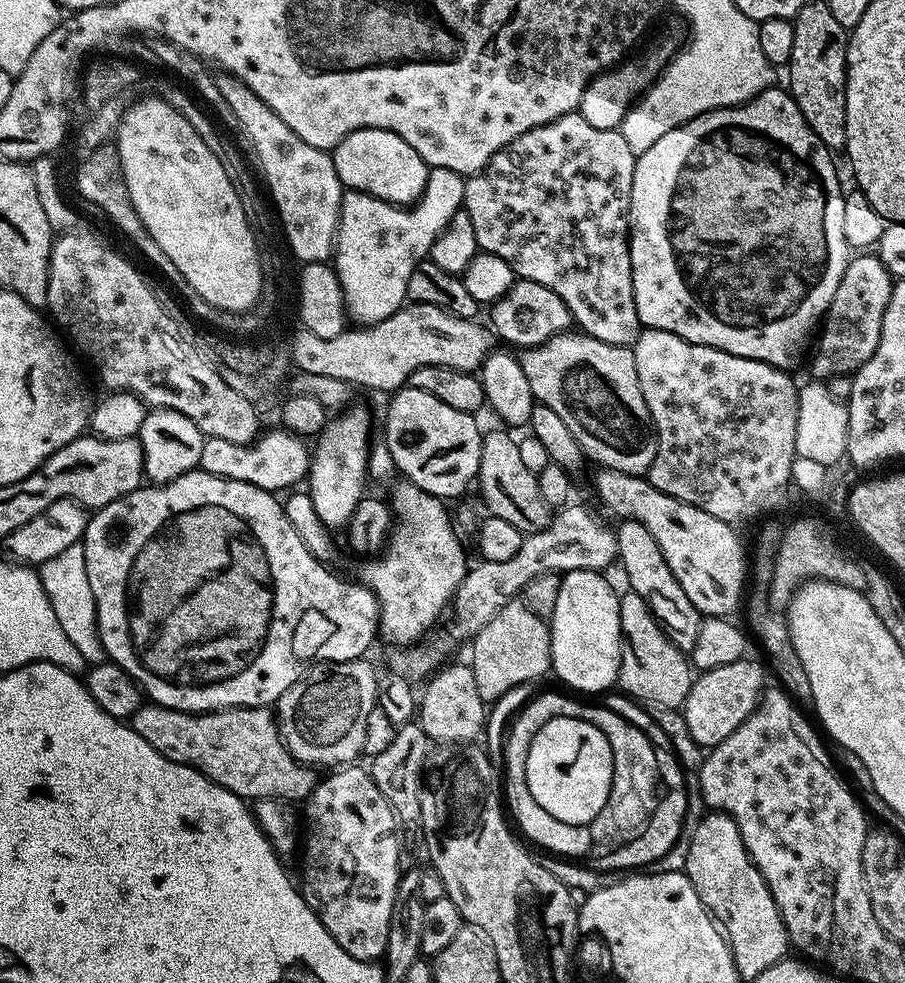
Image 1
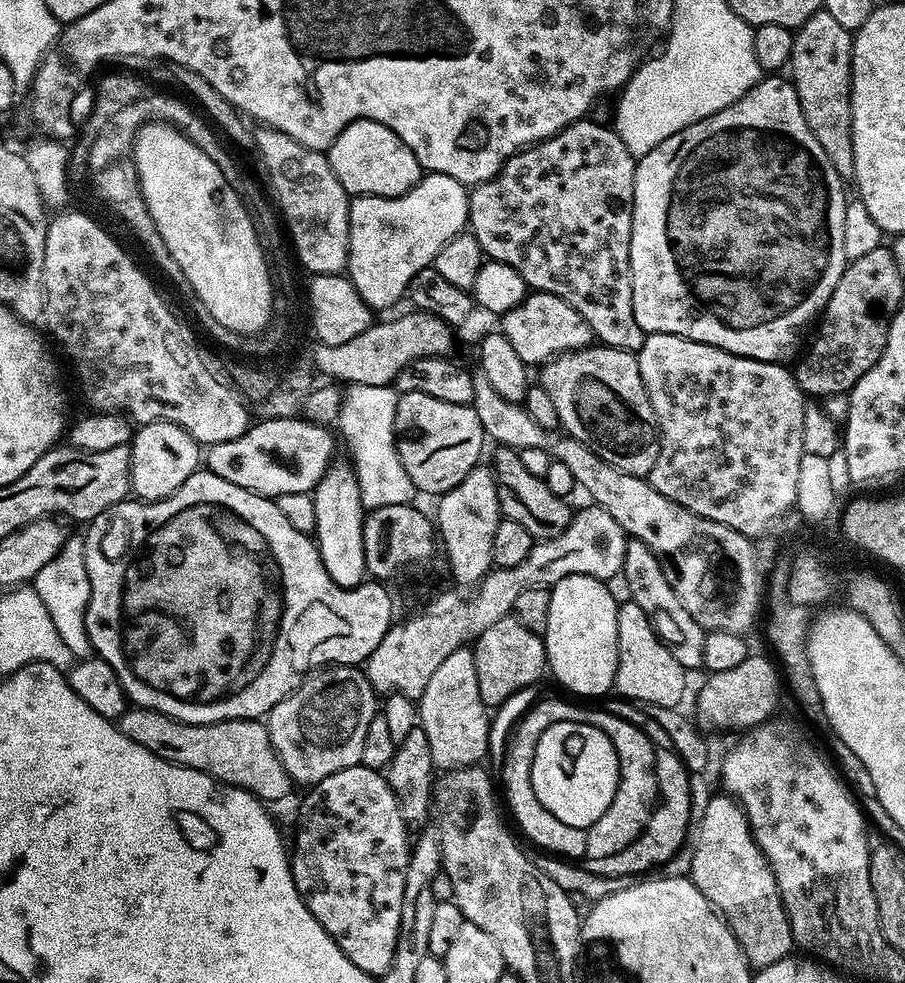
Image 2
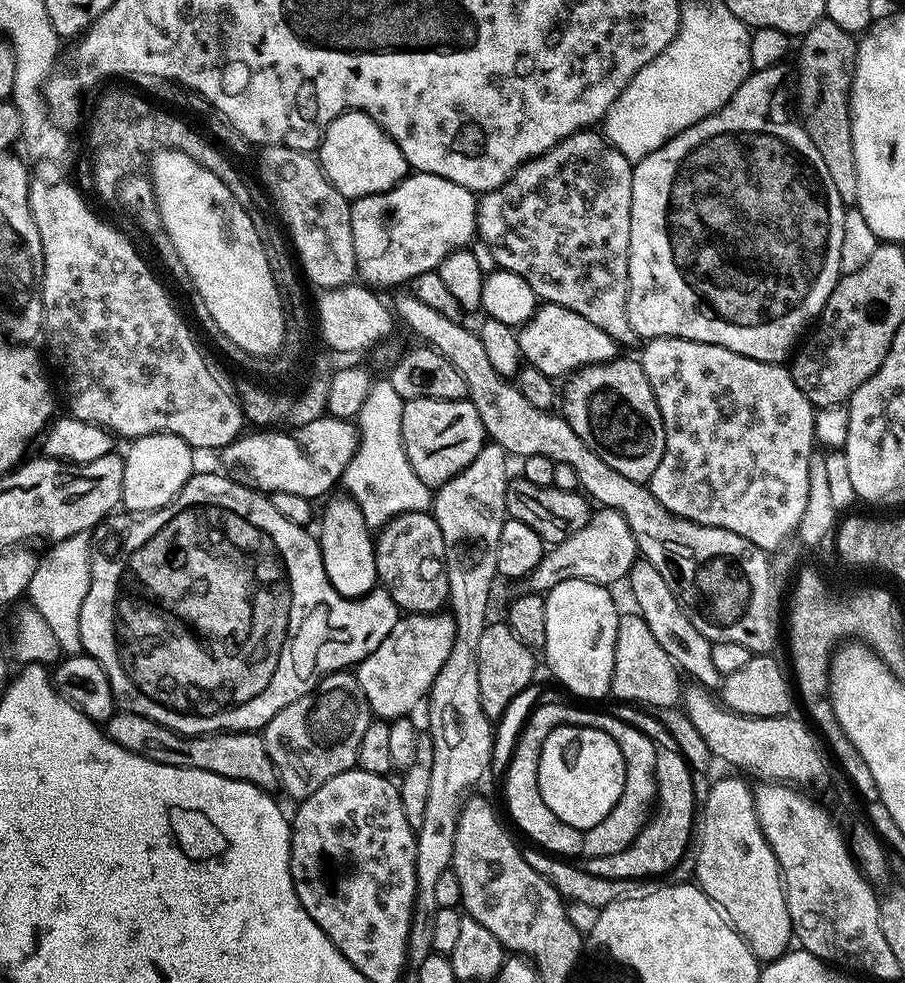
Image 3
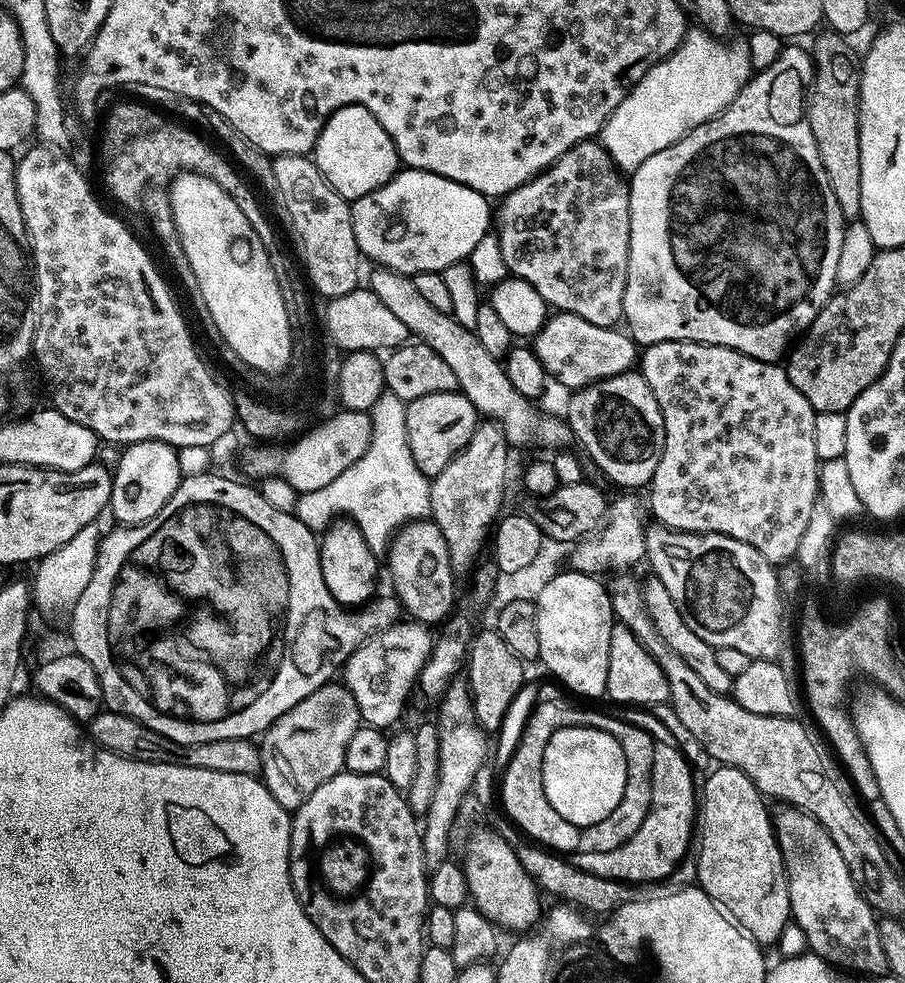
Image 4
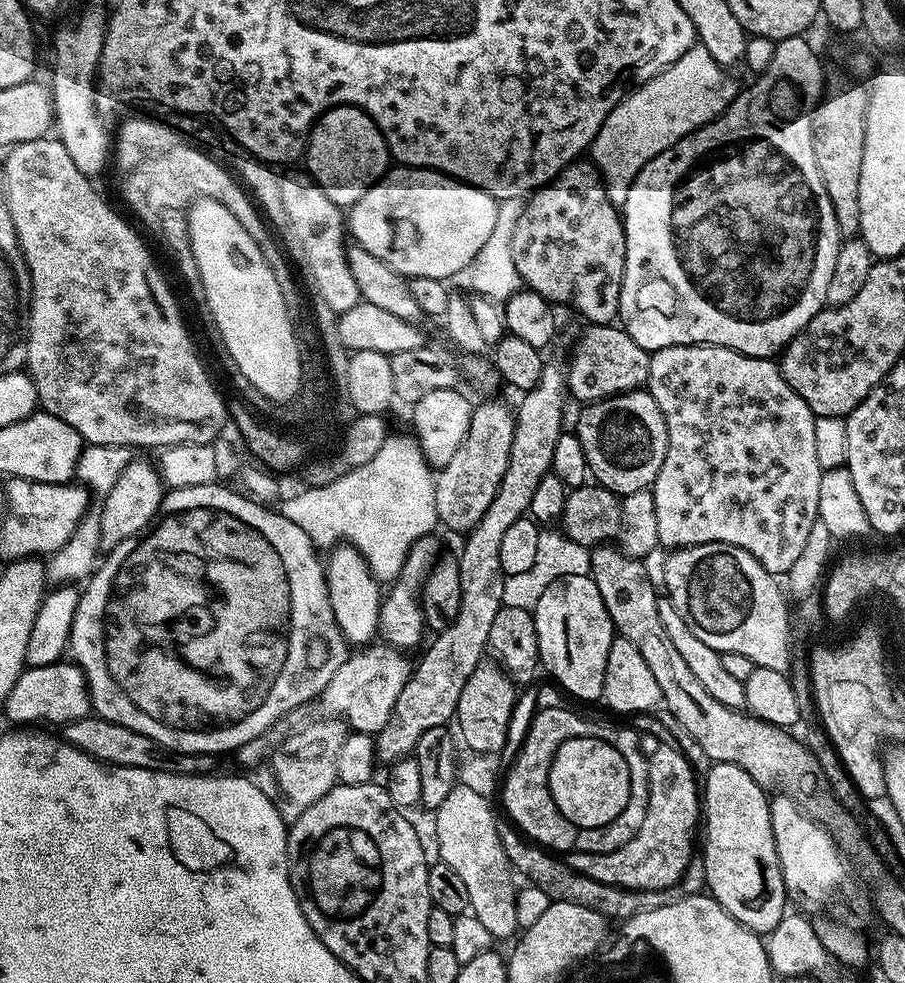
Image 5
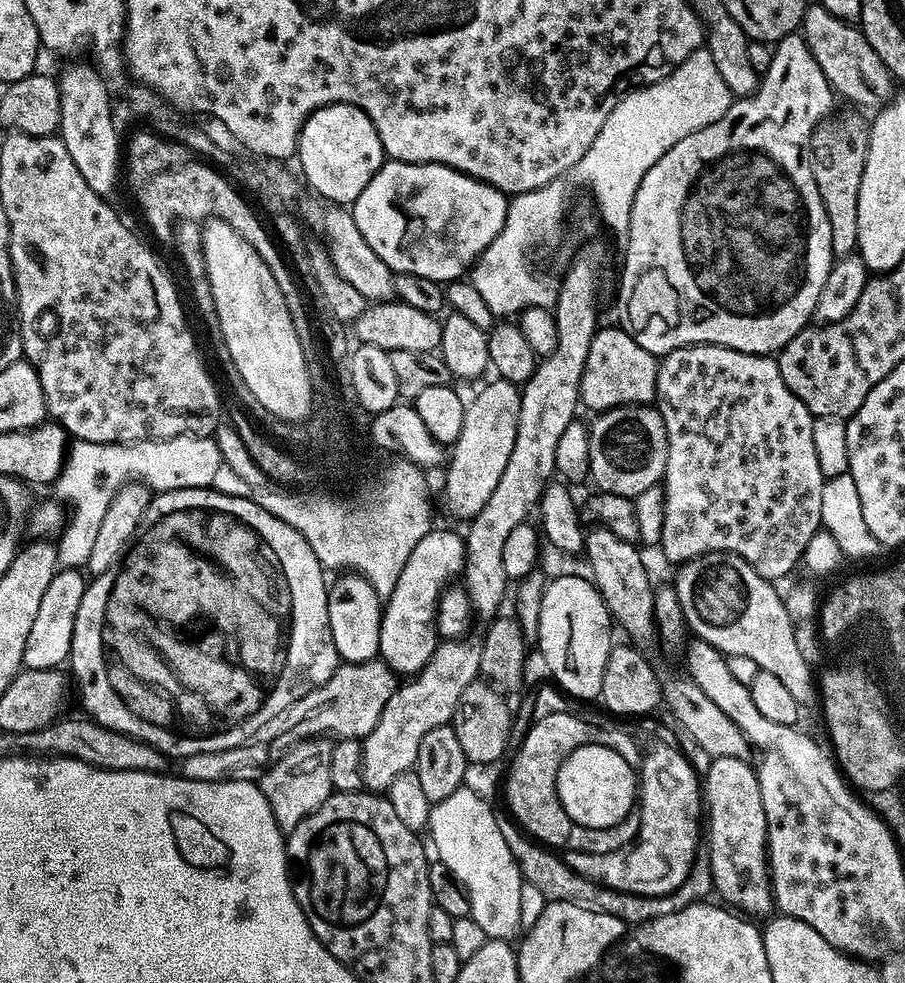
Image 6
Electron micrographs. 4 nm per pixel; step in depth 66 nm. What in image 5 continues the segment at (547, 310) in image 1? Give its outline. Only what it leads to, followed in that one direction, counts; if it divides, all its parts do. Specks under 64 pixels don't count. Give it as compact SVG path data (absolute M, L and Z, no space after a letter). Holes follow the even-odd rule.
M593 324L585 327L580 336L580 356L566 364L566 388L576 400L591 402L605 400L608 396L617 396L623 392L643 389L648 383L650 353L638 346L623 327L612 324Z

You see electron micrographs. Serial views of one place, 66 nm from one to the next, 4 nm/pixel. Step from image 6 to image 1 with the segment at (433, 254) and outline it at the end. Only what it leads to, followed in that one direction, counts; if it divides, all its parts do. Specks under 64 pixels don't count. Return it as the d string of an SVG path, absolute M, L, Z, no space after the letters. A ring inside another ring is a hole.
M432 168L430 172L430 186L424 189L423 196L411 206L401 206L398 204L387 204L384 200L379 200L373 196L368 196L364 192L345 191L342 202L340 203L340 221L336 227L336 246L334 249L334 267L336 269L336 277L342 286L342 294L344 295L344 306L349 317L352 316L357 325L371 326L382 322L386 318L390 318L399 308L405 307L408 291L406 290L406 282L410 282L410 274L414 274L414 266L418 266L418 262L425 259L428 251L434 246L434 242L439 238L440 231L450 222L450 218L454 218L454 214L461 211L464 202L464 182L465 177L459 176L454 170L446 170L445 168Z

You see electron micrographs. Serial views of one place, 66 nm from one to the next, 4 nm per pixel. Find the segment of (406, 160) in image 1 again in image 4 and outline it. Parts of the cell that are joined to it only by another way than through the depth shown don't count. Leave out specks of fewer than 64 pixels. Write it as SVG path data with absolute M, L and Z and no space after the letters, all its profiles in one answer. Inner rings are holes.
M342 106L328 117L316 139L314 159L322 178L346 201L386 186L401 171L400 155L386 130L366 106Z

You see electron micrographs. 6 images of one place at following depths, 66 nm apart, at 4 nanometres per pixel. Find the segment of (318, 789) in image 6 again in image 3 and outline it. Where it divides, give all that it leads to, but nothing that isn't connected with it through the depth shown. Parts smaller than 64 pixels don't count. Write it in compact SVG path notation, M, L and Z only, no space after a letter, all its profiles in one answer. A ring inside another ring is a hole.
M348 670L331 672L330 675L323 677L312 691L290 702L290 706L278 710L278 714L274 714L274 718L270 718L270 722L262 730L262 735L266 750L282 781L282 788L284 784L290 795L296 796L297 801L302 801L310 794L314 794L314 790L318 790L318 786L322 786L330 778L357 767L358 746L362 742L362 734L366 734L373 719L360 684L356 681L355 675Z

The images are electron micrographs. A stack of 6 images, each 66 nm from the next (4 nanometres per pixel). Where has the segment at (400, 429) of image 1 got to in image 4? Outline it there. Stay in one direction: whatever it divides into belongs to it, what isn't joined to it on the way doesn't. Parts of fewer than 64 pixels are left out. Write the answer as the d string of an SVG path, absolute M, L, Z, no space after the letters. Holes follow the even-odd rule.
M459 390L426 394L426 398L407 401L406 434L418 470L429 478L442 474L446 466L467 447L476 432L477 423L476 408L470 398L466 398Z

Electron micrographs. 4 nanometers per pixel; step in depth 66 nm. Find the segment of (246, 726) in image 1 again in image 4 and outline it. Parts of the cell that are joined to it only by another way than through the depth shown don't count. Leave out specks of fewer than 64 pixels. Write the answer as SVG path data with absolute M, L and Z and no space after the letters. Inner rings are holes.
M101 710L87 725L86 732L99 748L105 748L119 756L147 764L181 764L202 770L218 770L226 774L246 774L247 776L256 776L262 768L259 747L252 740L223 740L191 746L175 744L170 742L170 738L162 738L162 734L150 730L134 718L123 716L120 712Z

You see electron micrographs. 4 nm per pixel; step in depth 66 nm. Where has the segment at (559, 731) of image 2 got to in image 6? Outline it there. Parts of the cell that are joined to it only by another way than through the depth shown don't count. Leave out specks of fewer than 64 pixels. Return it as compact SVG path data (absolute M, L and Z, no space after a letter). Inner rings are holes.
M580 745L566 757L556 775L558 798L571 818L581 828L609 828L622 822L638 800L638 776L633 765L614 748L604 745Z

